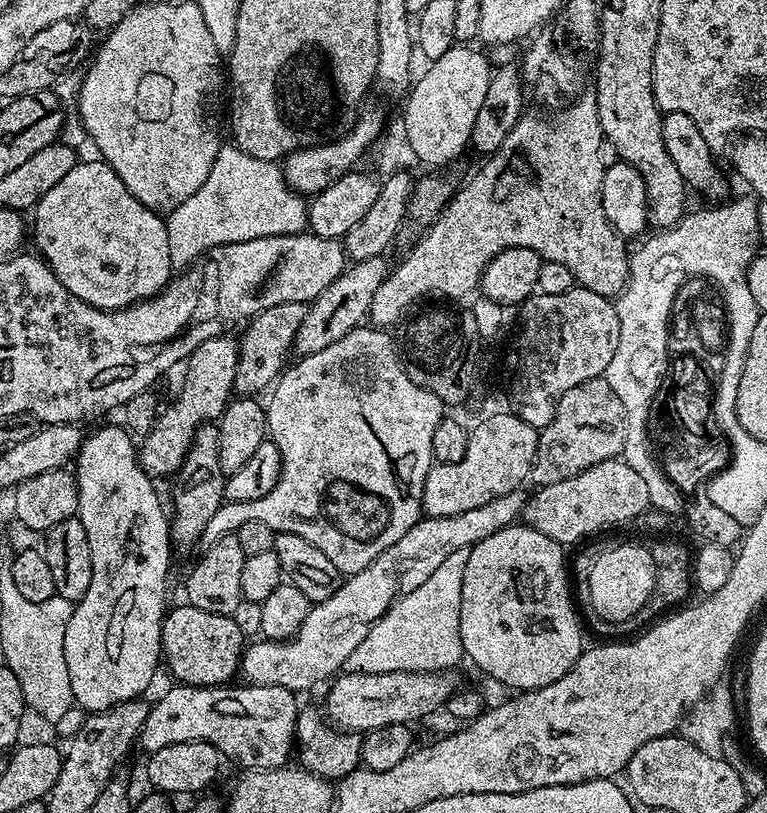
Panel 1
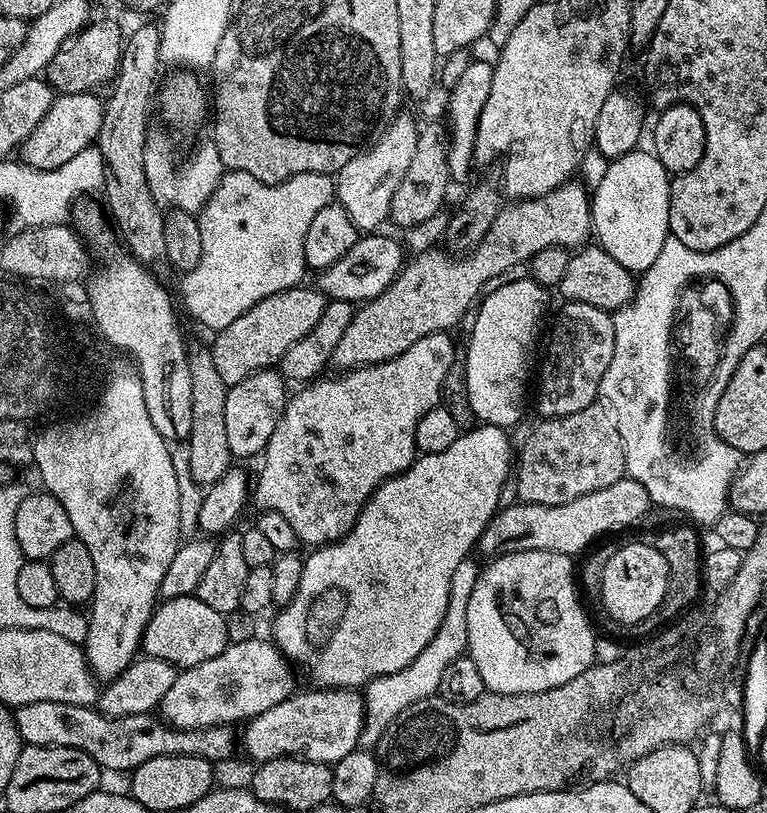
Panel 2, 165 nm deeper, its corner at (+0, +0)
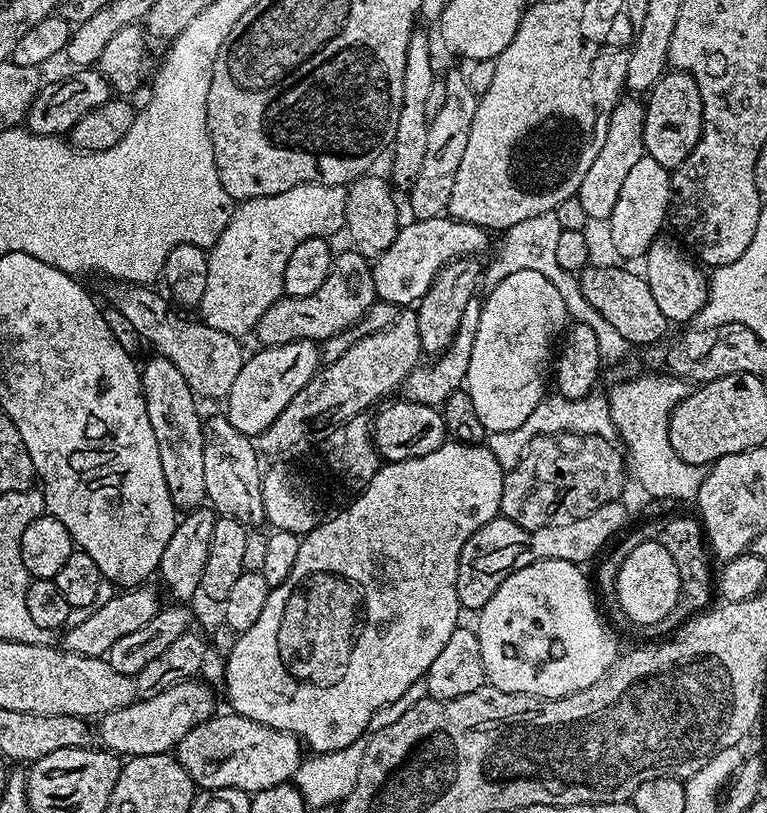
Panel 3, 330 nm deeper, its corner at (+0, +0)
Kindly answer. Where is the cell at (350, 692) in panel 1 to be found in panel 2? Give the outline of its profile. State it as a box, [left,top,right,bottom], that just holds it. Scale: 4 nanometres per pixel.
[242,688,364,765]

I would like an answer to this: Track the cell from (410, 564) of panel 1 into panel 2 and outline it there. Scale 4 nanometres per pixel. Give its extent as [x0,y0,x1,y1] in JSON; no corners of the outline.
[158,639,298,728]

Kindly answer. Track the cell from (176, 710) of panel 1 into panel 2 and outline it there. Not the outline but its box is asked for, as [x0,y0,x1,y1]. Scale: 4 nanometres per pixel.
[14,702,238,773]

